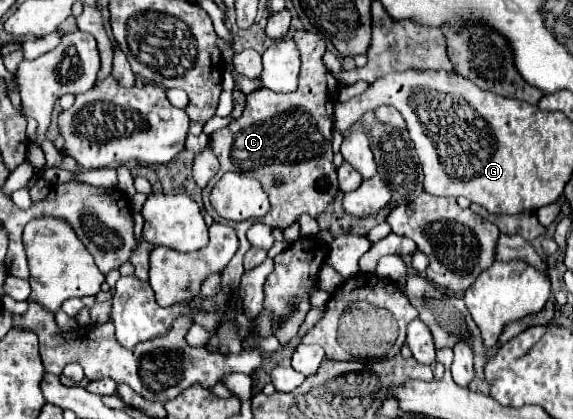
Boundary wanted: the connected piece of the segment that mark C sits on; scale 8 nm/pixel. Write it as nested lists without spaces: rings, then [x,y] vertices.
[[[299,29],[295,33],[297,41],[301,41],[301,73],[299,73],[299,87],[293,93],[275,93],[267,87],[261,87],[249,95],[245,101],[243,115],[233,119],[225,129],[211,133],[211,147],[221,163],[219,173],[213,177],[203,189],[203,205],[205,211],[213,217],[215,222],[227,223],[235,227],[239,235],[239,247],[231,263],[221,272],[221,288],[230,293],[238,289],[241,277],[245,272],[243,258],[251,248],[247,240],[247,227],[253,225],[257,219],[233,222],[220,217],[210,202],[210,193],[215,183],[223,173],[235,171],[249,177],[255,177],[263,191],[269,197],[271,209],[259,221],[267,223],[269,227],[291,227],[303,213],[309,213],[317,219],[327,205],[337,197],[337,173],[333,165],[333,91],[329,91],[329,71],[323,65],[325,55],[325,40],[311,31]]]

